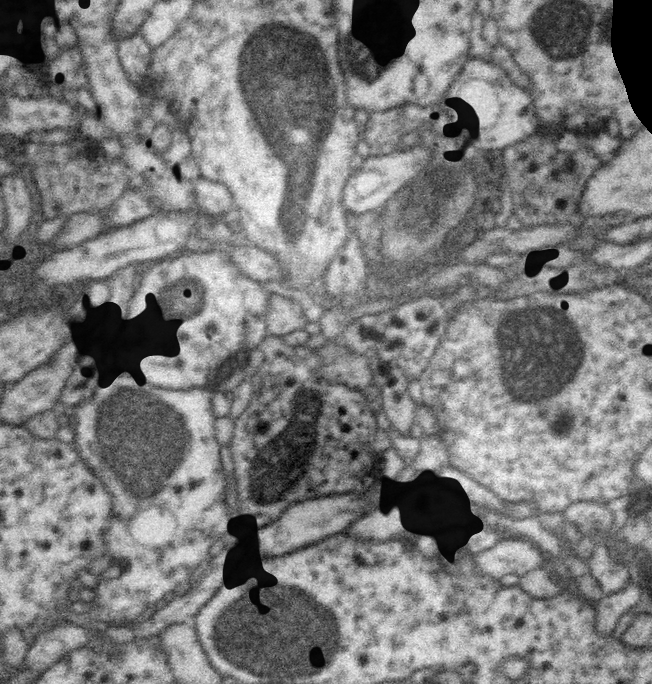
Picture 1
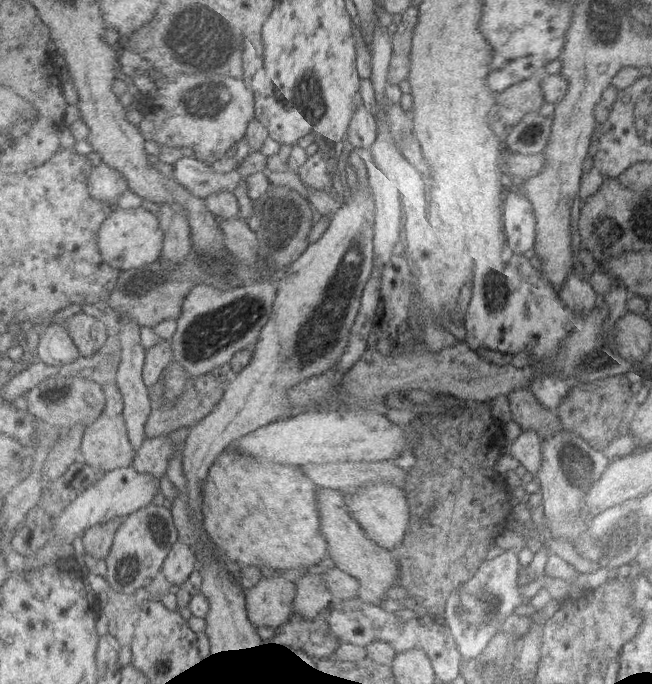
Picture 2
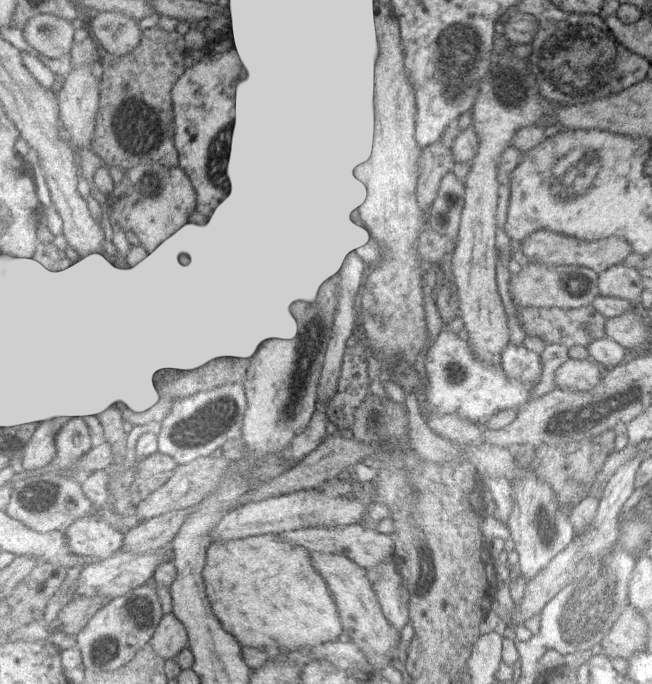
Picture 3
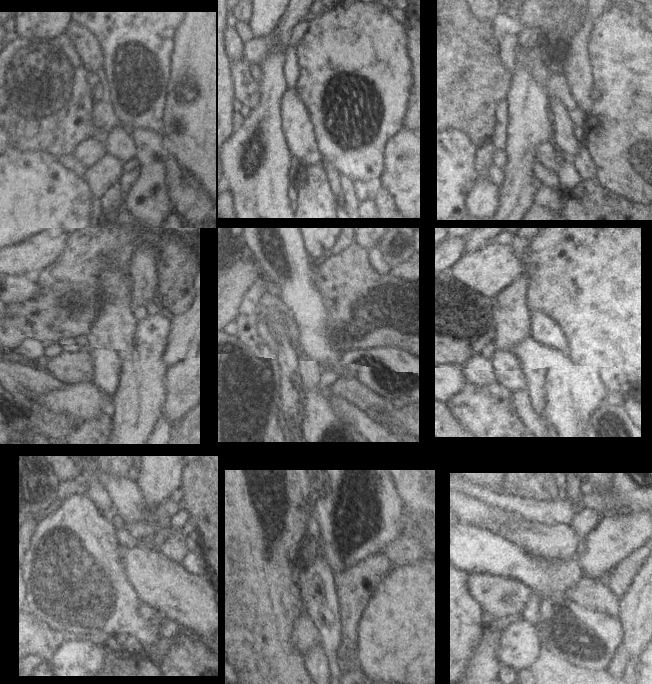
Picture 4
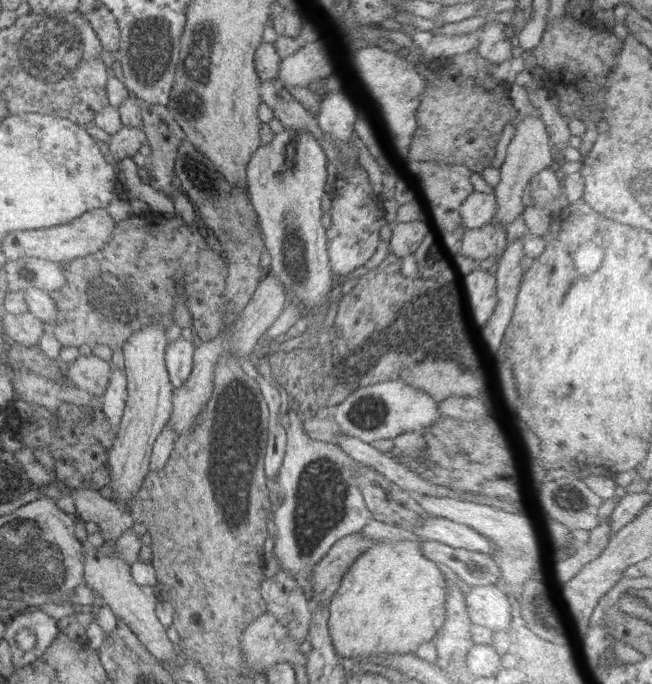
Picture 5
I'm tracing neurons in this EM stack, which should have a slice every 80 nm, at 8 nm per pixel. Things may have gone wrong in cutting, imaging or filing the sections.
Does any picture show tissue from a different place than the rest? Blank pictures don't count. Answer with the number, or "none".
1

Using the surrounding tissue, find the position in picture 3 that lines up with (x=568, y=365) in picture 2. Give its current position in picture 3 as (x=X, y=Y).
(x=547, y=427)

